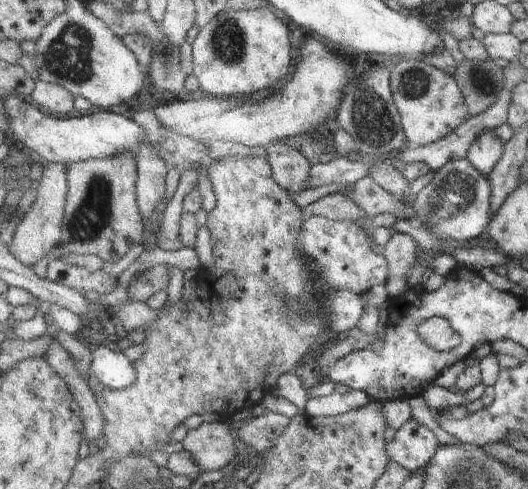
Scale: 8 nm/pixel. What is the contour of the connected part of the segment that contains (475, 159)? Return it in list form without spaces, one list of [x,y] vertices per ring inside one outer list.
[[[493,129],[483,130],[479,136],[471,143],[467,158],[485,176],[489,176],[493,167],[504,152],[505,142],[495,135]]]

